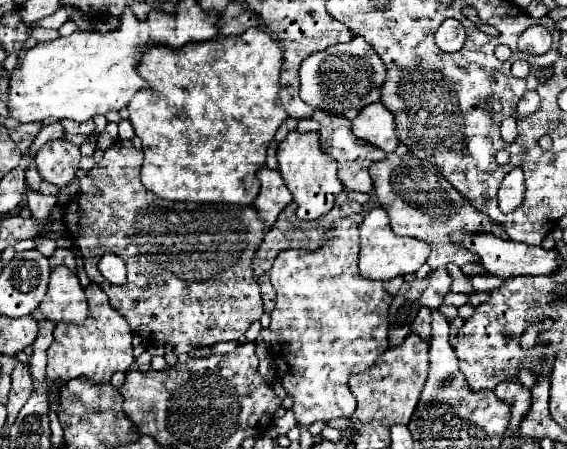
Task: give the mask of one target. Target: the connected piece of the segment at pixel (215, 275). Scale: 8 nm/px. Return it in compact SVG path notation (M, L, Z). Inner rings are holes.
M117 140L103 152L101 164L89 170L91 178L95 180L97 194L79 194L75 200L77 204L71 204L65 212L65 224L73 244L83 252L89 280L107 292L115 310L125 316L131 330L145 342L169 344L175 354L183 354L199 346L213 346L223 340L237 342L263 314L259 284L253 278L253 256L271 226L257 216L255 206L163 200L141 184L141 164L143 152L137 150L129 140ZM105 250L111 250L125 262L127 282L123 286L109 284L97 270Z

